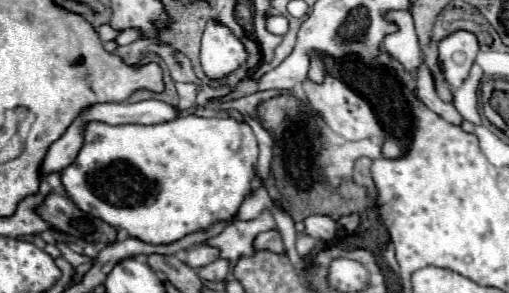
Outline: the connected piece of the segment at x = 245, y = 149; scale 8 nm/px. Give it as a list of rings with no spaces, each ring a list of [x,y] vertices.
[[[180,116],[152,126],[108,126],[102,122],[90,122],[84,132],[84,146],[74,164],[62,170],[62,184],[82,212],[102,218],[116,230],[126,230],[130,236],[144,242],[168,244],[186,234],[204,230],[216,220],[234,216],[252,188],[256,160],[258,146],[252,128],[228,116]]]

